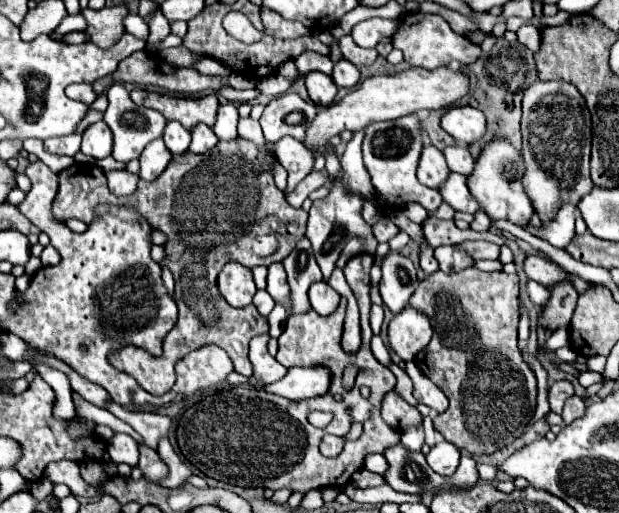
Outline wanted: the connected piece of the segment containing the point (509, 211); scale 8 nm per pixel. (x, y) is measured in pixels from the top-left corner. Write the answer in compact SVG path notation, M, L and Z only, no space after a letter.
M495 138L491 144L485 146L479 160L475 162L475 170L471 172L467 184L473 198L477 198L481 210L491 220L509 220L517 226L527 226L533 216L533 206L523 190L521 178L523 178L523 158L505 138Z

